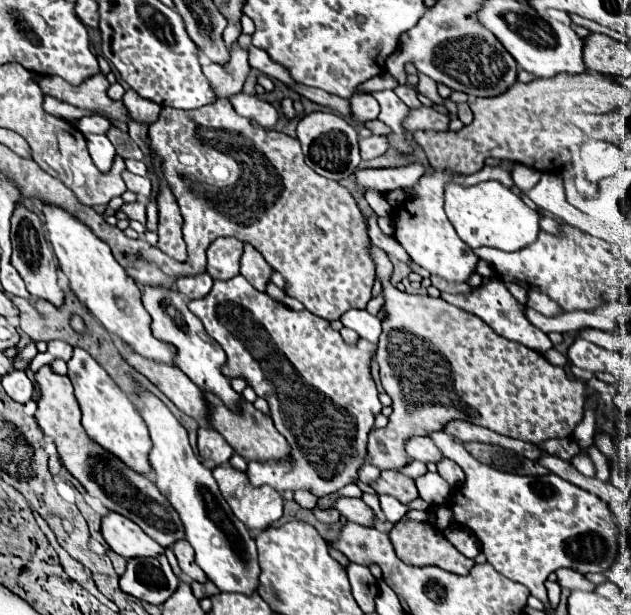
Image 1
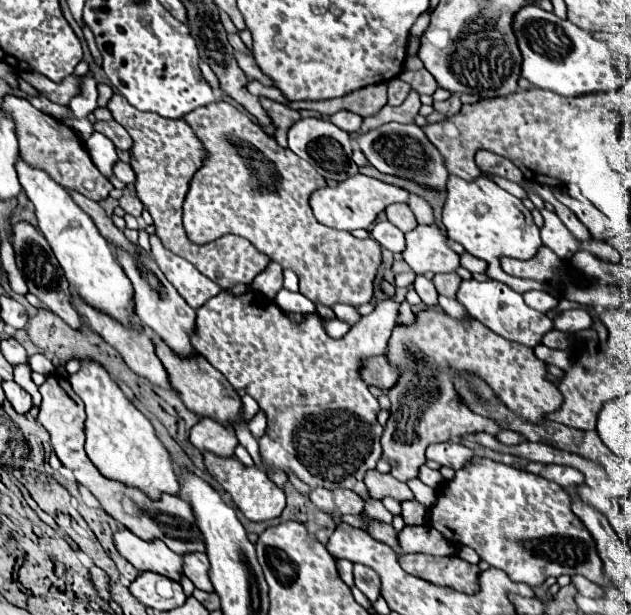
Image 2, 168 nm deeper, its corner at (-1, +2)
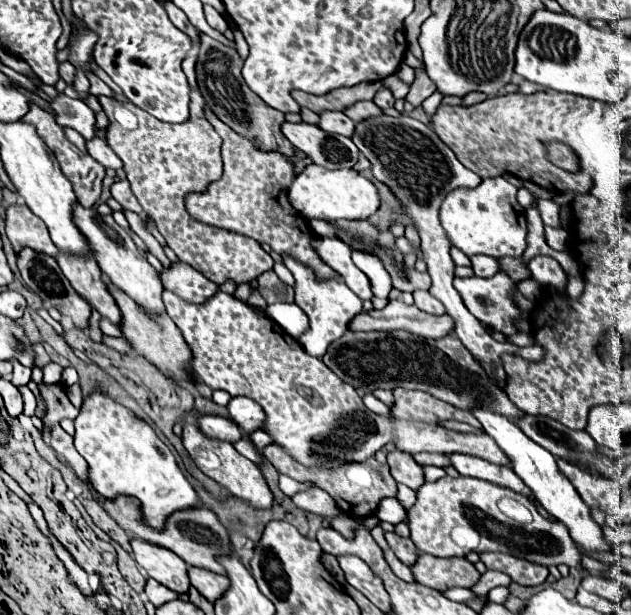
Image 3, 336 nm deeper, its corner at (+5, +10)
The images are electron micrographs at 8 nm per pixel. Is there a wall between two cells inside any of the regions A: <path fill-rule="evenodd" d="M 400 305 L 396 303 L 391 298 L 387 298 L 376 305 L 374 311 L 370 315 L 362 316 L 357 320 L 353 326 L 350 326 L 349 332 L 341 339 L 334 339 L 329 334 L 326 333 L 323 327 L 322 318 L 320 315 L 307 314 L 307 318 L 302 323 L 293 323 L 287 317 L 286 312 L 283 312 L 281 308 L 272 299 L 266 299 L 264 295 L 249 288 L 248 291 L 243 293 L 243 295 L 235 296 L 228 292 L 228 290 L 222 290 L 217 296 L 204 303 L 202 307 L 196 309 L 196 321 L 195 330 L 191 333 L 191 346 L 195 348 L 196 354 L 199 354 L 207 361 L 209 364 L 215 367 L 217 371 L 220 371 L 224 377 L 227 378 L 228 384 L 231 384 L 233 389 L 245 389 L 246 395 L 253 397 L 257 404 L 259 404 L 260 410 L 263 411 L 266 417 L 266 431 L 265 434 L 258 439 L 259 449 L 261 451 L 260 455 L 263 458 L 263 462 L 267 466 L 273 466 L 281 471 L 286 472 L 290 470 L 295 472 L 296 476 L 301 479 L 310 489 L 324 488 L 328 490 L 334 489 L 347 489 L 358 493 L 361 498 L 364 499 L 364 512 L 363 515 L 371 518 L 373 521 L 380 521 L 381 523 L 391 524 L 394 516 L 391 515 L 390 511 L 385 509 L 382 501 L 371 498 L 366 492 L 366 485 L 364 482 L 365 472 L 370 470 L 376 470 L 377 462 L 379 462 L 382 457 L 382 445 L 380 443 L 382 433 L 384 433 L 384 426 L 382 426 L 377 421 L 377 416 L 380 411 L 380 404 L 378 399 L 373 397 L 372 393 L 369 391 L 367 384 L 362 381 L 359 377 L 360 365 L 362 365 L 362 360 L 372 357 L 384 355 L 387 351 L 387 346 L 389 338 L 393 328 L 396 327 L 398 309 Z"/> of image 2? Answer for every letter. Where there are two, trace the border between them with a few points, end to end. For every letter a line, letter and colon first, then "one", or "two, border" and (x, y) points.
A: one

